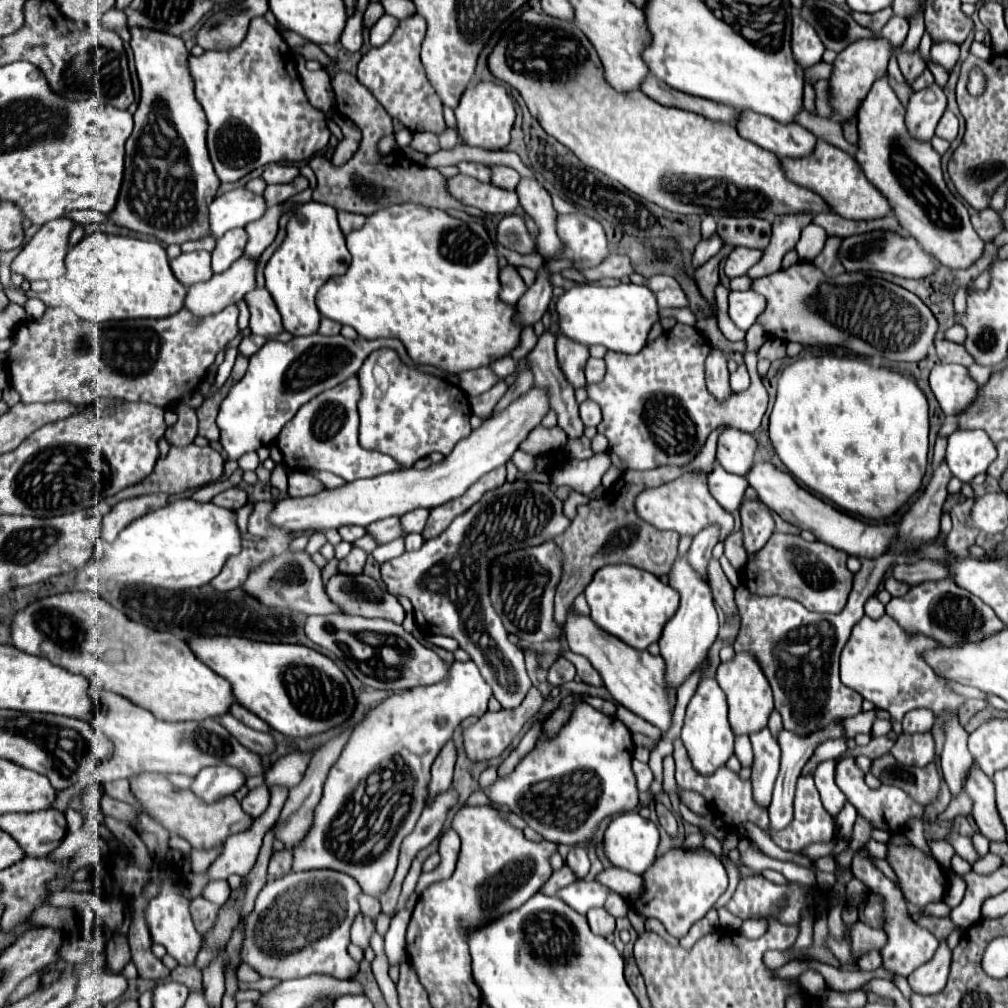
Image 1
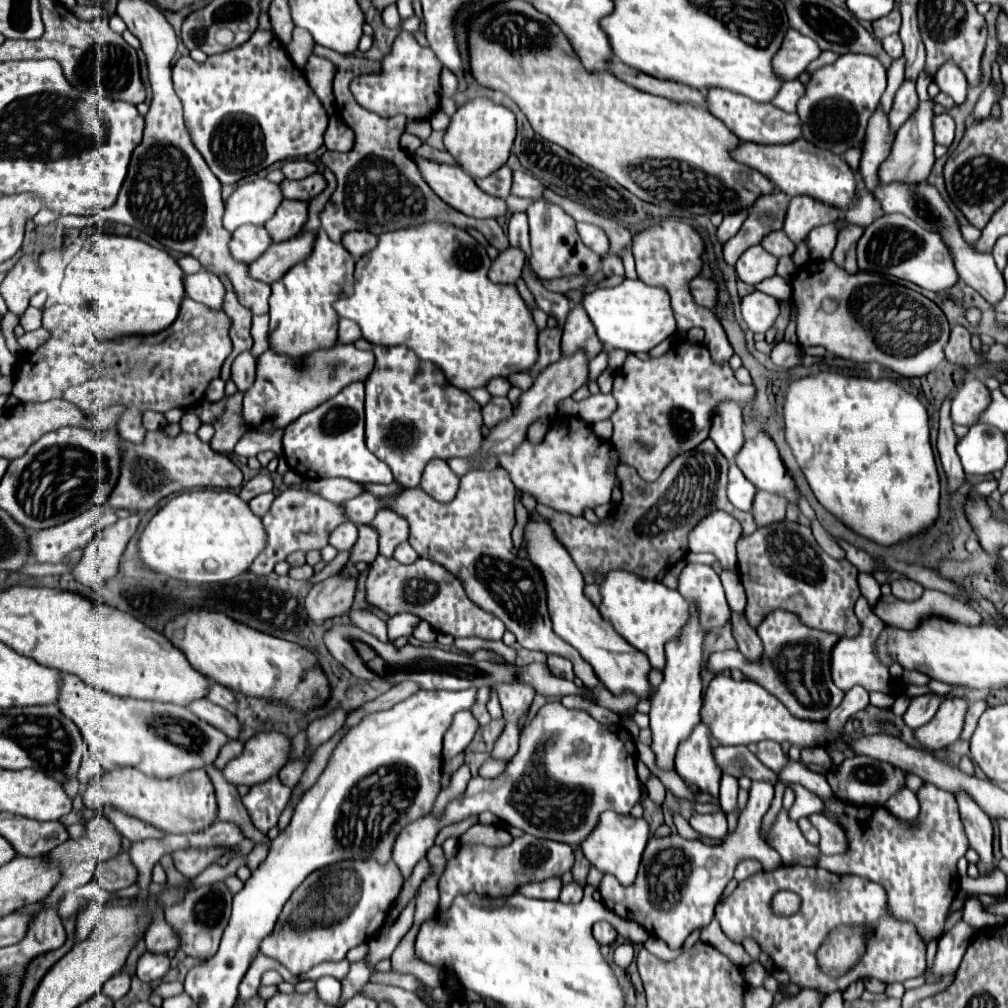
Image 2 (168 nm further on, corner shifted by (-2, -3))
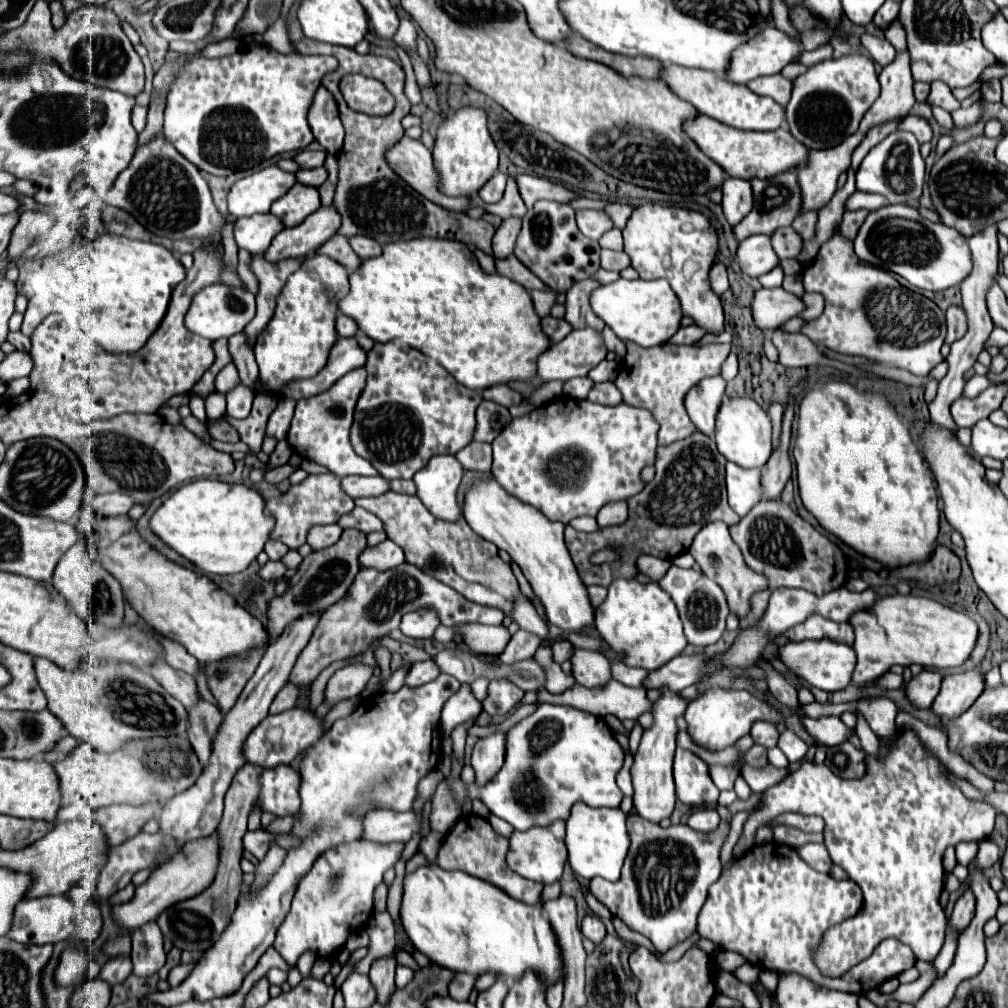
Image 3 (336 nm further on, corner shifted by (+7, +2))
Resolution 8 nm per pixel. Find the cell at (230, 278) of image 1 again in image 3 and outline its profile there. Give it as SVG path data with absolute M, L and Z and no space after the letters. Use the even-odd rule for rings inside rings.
M321 206L311 216L307 216L299 226L285 228L279 232L269 250L265 252L265 258L275 262L283 258L297 258L297 256L309 256L315 252L327 238L331 238L341 226L341 214L337 208Z

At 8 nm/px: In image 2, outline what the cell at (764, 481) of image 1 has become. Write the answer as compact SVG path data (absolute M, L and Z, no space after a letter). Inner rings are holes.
M758 433L744 443L744 449L736 455L736 465L756 489L780 495L788 503L798 505L800 495L794 489L794 481L788 475L774 441L766 433Z

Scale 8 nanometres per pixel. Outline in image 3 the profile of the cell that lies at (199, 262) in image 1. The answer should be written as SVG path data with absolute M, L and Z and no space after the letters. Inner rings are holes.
M213 284L195 294L193 304L185 316L185 326L193 334L199 334L207 340L231 338L253 320L255 316L255 296L245 288L229 288L227 284Z

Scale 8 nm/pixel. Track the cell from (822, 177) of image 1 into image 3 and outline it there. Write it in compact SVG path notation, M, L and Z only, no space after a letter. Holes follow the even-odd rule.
M699 114L691 120L685 120L683 130L729 176L743 180L751 180L751 178L765 180L789 168L797 168L807 160L807 148L789 134L787 126L781 126L775 132L739 132L727 124L719 124L717 120Z

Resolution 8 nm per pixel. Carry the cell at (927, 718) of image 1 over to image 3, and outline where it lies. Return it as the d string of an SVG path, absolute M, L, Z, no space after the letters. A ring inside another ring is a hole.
M923 670L921 674L913 676L911 682L907 684L907 696L911 700L911 704L919 706L919 708L929 708L939 692L941 686L941 674L933 672L933 670Z

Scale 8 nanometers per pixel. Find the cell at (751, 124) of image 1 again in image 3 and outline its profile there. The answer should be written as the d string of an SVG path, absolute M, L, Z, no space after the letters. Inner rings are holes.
M667 64L663 66L661 78L679 98L691 102L697 108L697 112L711 116L727 126L733 126L739 130L777 130L785 120L785 108L779 106L775 100L767 96L759 96L751 92L745 84L729 82L715 72L685 68L679 64Z

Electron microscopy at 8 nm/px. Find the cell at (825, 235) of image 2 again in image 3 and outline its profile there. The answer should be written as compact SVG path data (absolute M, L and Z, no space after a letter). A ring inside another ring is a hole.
M891 132L879 142L861 162L857 170L857 190L881 194L889 204L915 204L923 194L925 184L925 162L919 154L919 142L911 132Z

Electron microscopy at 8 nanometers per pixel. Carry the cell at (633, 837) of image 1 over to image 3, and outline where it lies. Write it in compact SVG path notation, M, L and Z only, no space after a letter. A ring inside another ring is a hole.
M575 804L571 816L567 818L567 836L565 846L569 852L569 866L575 876L591 880L601 876L605 880L619 880L623 860L629 848L629 836L625 826L627 816L619 808L591 808L587 804Z

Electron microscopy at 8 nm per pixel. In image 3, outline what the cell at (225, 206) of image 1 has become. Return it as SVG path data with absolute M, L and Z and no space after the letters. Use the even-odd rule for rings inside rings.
M267 166L253 171L233 184L229 192L229 212L237 218L269 212L271 204L285 196L293 188L297 176L281 170L279 166Z

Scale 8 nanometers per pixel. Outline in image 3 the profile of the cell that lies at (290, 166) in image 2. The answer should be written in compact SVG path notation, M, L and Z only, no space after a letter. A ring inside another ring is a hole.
M301 150L295 156L295 162L299 162L301 168L317 168L325 164L325 156L327 156L325 150Z

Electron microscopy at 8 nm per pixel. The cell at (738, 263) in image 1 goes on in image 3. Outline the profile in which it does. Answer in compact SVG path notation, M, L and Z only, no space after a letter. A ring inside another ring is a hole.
M749 236L737 248L737 262L747 276L761 276L771 272L779 258L771 246L771 236Z

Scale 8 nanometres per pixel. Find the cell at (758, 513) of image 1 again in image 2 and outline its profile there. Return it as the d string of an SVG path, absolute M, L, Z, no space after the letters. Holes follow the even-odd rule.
M756 493L754 505L752 505L752 515L756 527L770 527L778 521L784 519L786 513L786 501L784 497L772 497L770 493Z

